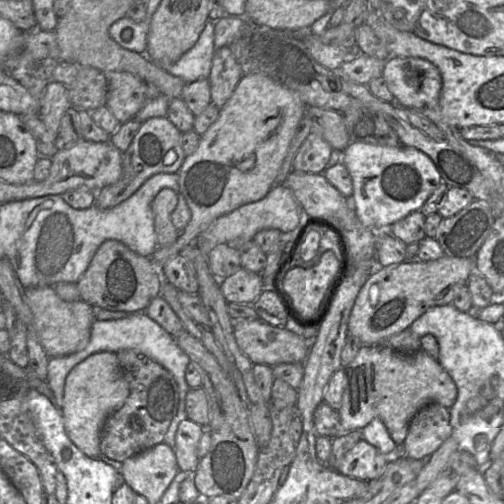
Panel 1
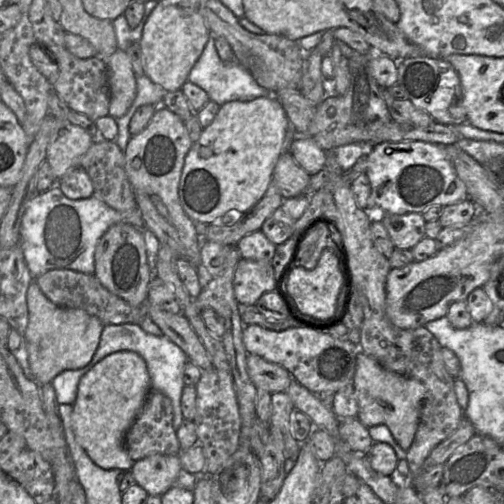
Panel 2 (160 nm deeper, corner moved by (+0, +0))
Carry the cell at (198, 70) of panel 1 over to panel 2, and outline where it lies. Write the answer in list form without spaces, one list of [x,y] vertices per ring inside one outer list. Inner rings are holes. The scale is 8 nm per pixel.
[[[213,34],[210,35],[201,56],[191,69],[188,81],[205,90],[210,100],[219,106],[230,101],[250,101],[272,95],[267,89],[261,87],[238,62],[225,62],[221,60],[217,53],[215,35]]]

